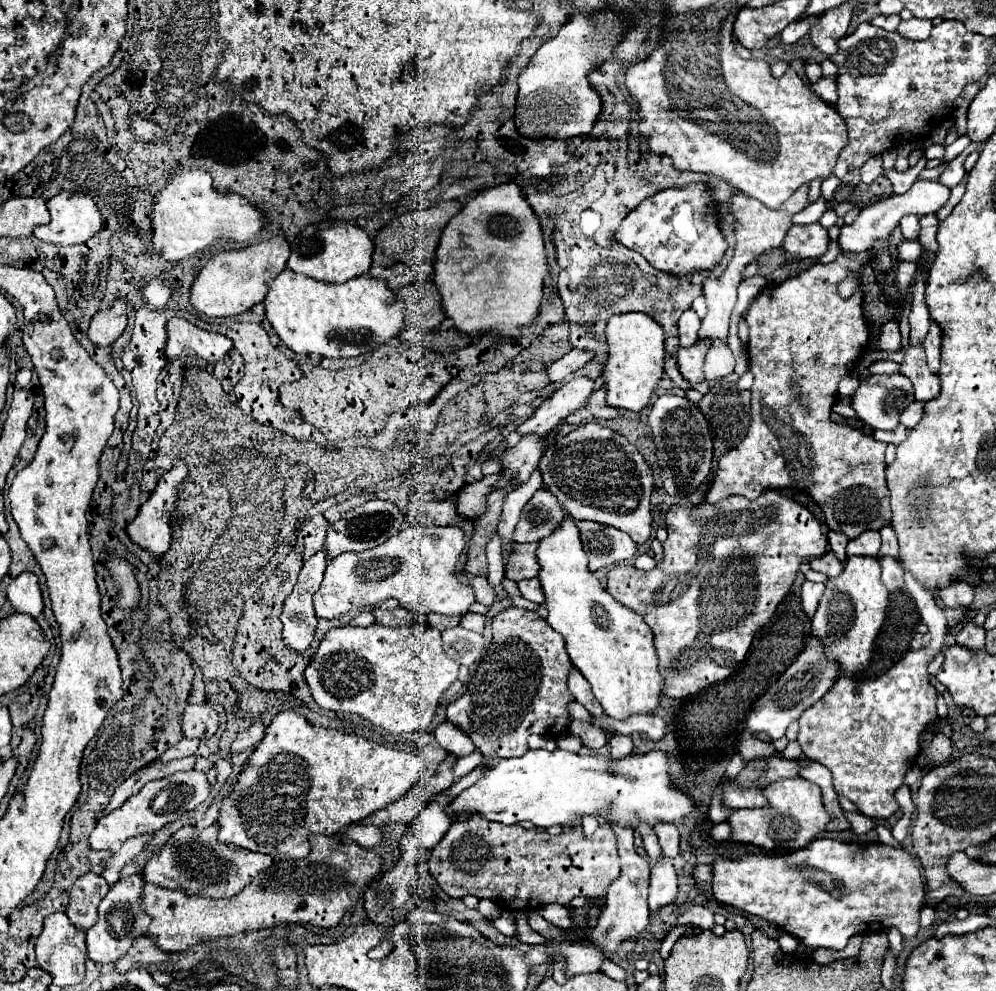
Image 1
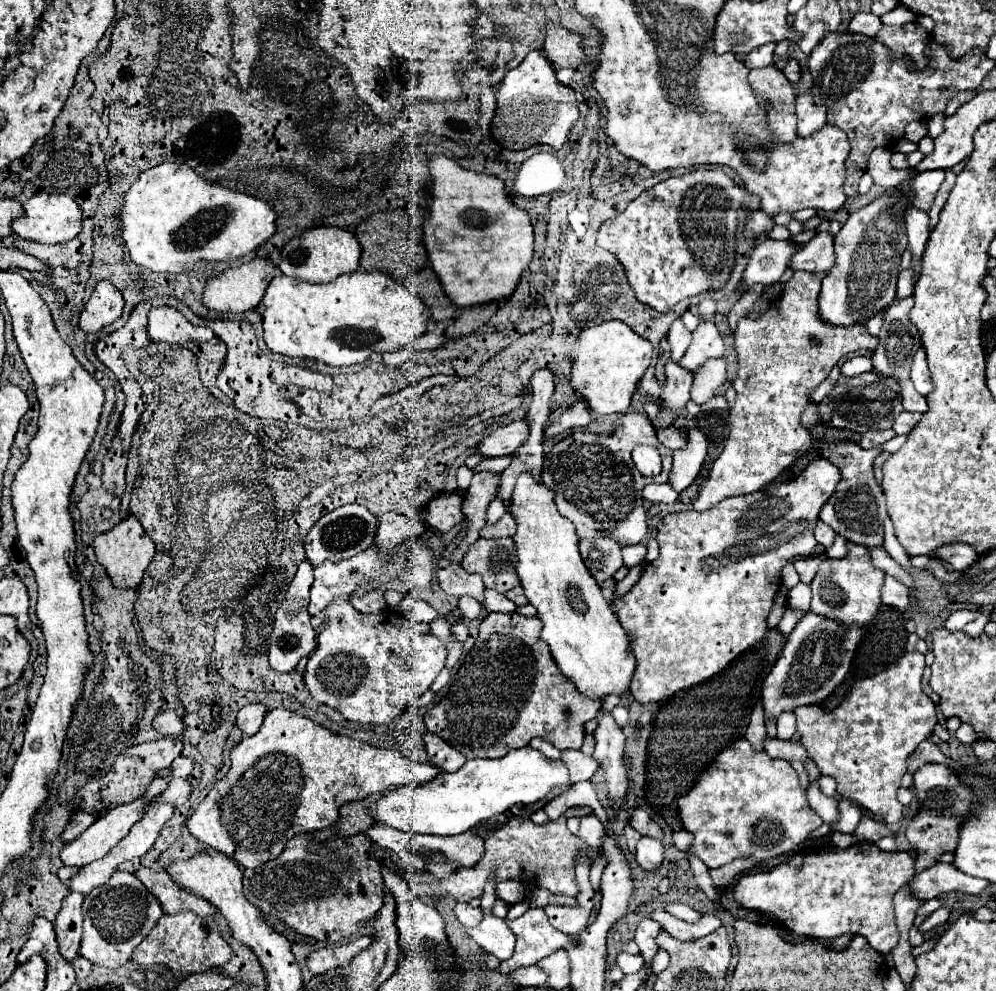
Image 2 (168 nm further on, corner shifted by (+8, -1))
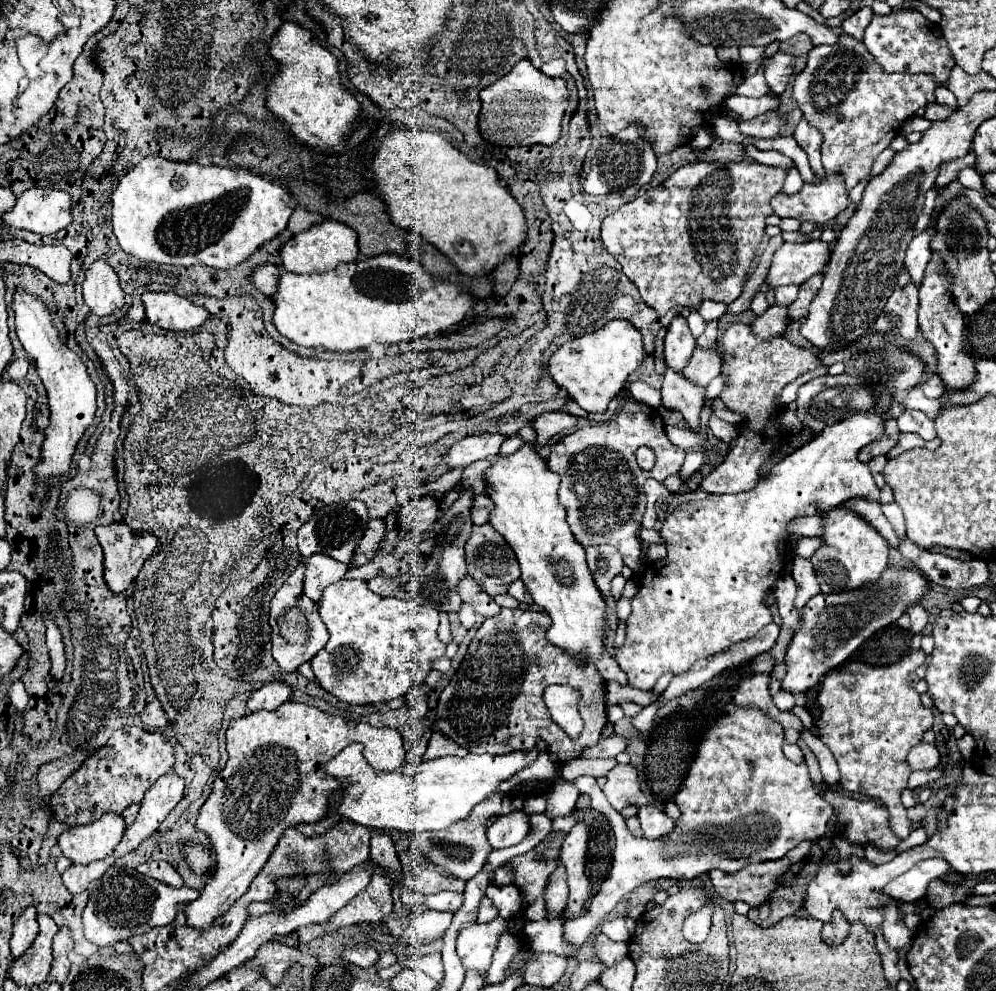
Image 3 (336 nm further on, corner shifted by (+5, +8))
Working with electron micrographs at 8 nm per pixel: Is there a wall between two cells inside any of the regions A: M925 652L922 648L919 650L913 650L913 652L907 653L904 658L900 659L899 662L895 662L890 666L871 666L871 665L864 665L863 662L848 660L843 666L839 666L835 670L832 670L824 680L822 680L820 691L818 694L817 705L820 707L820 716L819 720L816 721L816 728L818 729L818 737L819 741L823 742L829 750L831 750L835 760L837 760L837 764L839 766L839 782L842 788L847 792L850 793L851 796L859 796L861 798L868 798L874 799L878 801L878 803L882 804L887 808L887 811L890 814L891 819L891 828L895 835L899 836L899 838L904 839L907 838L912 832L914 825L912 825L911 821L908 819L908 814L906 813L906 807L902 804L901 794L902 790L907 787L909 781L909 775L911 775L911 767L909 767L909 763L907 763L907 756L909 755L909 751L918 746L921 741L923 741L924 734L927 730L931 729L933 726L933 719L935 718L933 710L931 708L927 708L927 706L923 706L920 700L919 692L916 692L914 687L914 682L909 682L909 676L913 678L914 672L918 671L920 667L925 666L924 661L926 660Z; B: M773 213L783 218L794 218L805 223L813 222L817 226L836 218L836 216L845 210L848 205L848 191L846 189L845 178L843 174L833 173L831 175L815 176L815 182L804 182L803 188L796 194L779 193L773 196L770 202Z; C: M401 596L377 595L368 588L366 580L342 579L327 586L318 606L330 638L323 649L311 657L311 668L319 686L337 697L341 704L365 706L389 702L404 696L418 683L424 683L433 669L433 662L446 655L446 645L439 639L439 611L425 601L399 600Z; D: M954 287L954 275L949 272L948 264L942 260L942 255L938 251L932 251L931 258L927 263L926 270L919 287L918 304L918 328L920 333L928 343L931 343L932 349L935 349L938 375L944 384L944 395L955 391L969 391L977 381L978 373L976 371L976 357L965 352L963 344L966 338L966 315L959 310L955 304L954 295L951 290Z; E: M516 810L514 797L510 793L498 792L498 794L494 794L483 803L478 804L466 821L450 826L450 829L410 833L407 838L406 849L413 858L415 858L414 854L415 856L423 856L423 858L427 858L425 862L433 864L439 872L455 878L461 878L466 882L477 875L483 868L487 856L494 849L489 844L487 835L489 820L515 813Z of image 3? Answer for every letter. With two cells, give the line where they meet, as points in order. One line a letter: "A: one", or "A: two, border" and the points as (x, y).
A: one
B: one
C: one
D: one
E: one

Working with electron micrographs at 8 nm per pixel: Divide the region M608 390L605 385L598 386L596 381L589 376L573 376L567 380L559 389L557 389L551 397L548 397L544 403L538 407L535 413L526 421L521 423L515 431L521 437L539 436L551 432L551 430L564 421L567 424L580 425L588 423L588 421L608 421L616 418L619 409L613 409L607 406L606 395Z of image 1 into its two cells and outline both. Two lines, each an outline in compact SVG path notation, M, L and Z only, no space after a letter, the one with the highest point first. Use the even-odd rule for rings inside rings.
M589 376L571 377L515 431L521 437L543 437L544 434L551 432L557 424L565 421L570 414L581 410L597 387L596 381Z
M605 385L598 386L592 396L590 396L588 403L585 403L581 410L570 414L564 422L571 425L580 425L588 423L588 421L603 422L616 418L619 409L613 409L612 406L607 406L607 392L608 390L605 389Z

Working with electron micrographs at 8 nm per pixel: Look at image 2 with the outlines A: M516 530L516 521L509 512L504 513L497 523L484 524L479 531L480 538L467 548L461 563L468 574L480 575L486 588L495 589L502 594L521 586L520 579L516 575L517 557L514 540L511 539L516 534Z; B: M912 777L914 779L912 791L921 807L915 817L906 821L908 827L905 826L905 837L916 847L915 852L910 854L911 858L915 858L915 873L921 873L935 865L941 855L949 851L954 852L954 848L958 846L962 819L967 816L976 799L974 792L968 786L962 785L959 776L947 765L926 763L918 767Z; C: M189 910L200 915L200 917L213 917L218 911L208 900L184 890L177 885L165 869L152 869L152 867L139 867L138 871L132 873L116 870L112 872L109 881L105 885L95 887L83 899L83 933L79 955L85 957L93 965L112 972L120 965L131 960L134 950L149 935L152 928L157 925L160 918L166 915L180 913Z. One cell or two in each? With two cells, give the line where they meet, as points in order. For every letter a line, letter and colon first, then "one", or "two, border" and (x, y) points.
A: two, border (511, 537), (495, 538), (480, 538)
B: one
C: two, border (132, 874), (157, 898), (164, 914)

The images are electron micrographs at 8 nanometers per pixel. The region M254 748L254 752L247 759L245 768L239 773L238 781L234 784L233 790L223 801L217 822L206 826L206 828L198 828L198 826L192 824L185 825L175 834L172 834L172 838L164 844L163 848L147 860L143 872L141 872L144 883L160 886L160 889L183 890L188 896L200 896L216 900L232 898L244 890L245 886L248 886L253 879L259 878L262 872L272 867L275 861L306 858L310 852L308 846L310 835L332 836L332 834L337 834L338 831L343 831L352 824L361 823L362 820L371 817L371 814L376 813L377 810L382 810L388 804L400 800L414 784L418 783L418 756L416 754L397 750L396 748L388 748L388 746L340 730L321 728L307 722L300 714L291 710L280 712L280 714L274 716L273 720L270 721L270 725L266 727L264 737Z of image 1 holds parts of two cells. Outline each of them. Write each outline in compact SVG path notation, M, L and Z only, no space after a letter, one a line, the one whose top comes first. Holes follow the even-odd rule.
M291 710L280 712L274 716L267 725L265 735L262 740L254 747L248 759L245 768L239 773L237 782L234 784L233 790L225 798L219 811L219 818L217 823L219 825L219 841L226 844L236 844L251 852L260 852L272 857L273 860L299 860L306 858L310 852L308 846L308 838L310 835L332 836L338 831L343 831L346 827L361 823L362 820L371 817L371 814L386 808L388 804L397 802L410 791L414 784L418 783L418 756L412 752L405 752L404 750L397 750L396 748L388 748L382 744L372 742L363 737L355 736L336 729L321 728L306 721L300 714L294 713Z
M217 822L206 828L185 825L171 837L157 854L147 860L141 872L144 883L160 886L160 889L183 890L188 896L229 899L275 864L267 854L220 842Z

